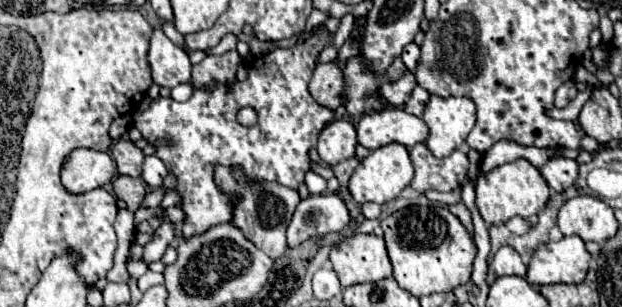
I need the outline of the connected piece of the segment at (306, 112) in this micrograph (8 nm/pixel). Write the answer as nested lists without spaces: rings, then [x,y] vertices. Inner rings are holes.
[[[319,25],[311,31],[311,37],[305,39],[303,43],[295,43],[289,49],[277,47],[277,49],[257,57],[253,61],[253,65],[249,67],[249,77],[243,83],[235,81],[233,85],[223,85],[223,83],[213,81],[209,85],[209,89],[195,87],[191,99],[187,99],[185,103],[179,103],[171,97],[169,99],[157,97],[147,111],[133,115],[133,125],[143,133],[143,139],[157,149],[155,155],[165,163],[169,173],[173,173],[177,177],[175,191],[181,195],[181,209],[185,213],[185,221],[183,221],[183,229],[181,229],[185,239],[203,235],[211,227],[233,219],[233,209],[237,205],[237,197],[219,189],[219,185],[215,183],[213,167],[217,163],[227,165],[227,167],[241,167],[251,183],[273,181],[273,183],[279,183],[279,185],[285,185],[291,189],[299,189],[299,185],[305,181],[305,173],[311,171],[311,165],[313,165],[313,159],[309,157],[309,149],[317,147],[317,137],[319,137],[321,129],[335,119],[335,111],[325,105],[319,105],[309,93],[309,81],[313,77],[313,69],[317,65],[319,53],[325,47],[329,47],[331,41],[333,41],[333,35],[323,25]],[[241,107],[253,107],[257,111],[259,119],[253,127],[243,127],[235,119],[235,115]],[[159,139],[171,139],[171,145],[165,145],[159,149],[159,145],[157,145]]]

